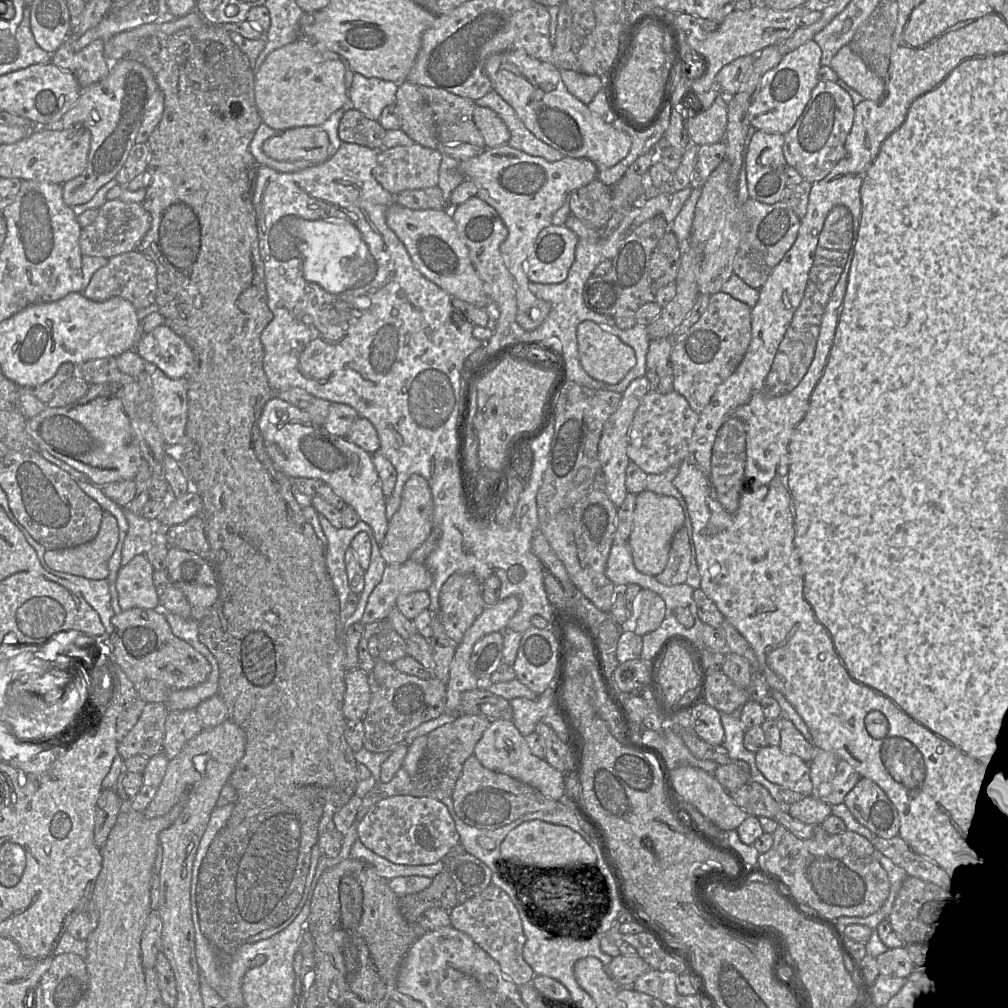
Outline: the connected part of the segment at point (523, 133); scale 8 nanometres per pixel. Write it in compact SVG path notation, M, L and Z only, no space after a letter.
M493 89L475 105L495 111L504 121L510 132L510 147L523 151L531 156L542 157L548 162L556 162L565 156L555 148L535 137L519 119L514 109Z

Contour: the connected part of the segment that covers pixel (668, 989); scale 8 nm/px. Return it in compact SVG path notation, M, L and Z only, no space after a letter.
M651 969L638 977L632 987L635 991L649 994L661 1000L666 1006L677 1006L679 994L676 990L678 975L671 971Z

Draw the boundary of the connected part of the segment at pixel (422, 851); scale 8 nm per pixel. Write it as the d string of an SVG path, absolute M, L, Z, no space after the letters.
M393 796L373 805L357 827L358 840L377 855L400 865L429 865L442 861L460 844L447 806L429 797Z

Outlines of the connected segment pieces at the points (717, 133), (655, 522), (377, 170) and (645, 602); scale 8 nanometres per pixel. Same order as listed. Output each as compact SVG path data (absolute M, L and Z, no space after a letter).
M719 94L713 104L705 111L692 110L690 106L695 106L693 102L687 107L686 130L693 143L698 146L706 144L714 144L724 141L726 125L728 121L728 97L724 94Z
M647 489L637 495L632 530L627 543L638 571L657 576L665 569L672 539L675 533L684 526L684 520L682 507L676 498L659 495Z
M413 143L410 146L382 148L378 151L373 176L389 193L398 195L405 190L419 190L434 187L439 182L439 168L442 154L437 149L431 149Z
M649 589L639 594L638 610L635 619L635 633L644 636L656 630L664 620L666 605L663 598Z

